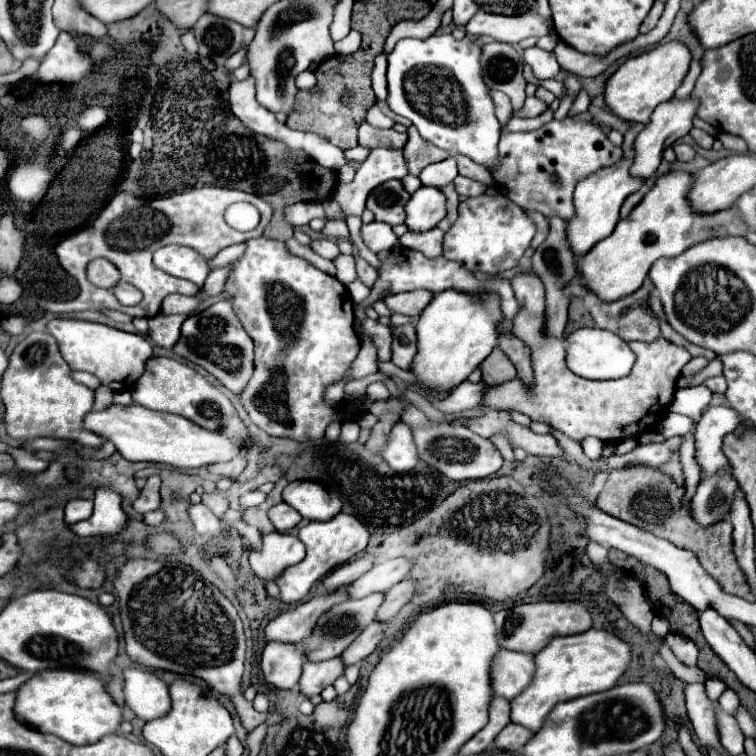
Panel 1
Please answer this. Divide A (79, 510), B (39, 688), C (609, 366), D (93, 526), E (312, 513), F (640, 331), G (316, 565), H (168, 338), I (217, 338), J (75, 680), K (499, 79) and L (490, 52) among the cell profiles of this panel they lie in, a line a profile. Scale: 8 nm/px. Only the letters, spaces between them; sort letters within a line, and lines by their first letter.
A
B J
C
D
E
F
G
H
I
K L

